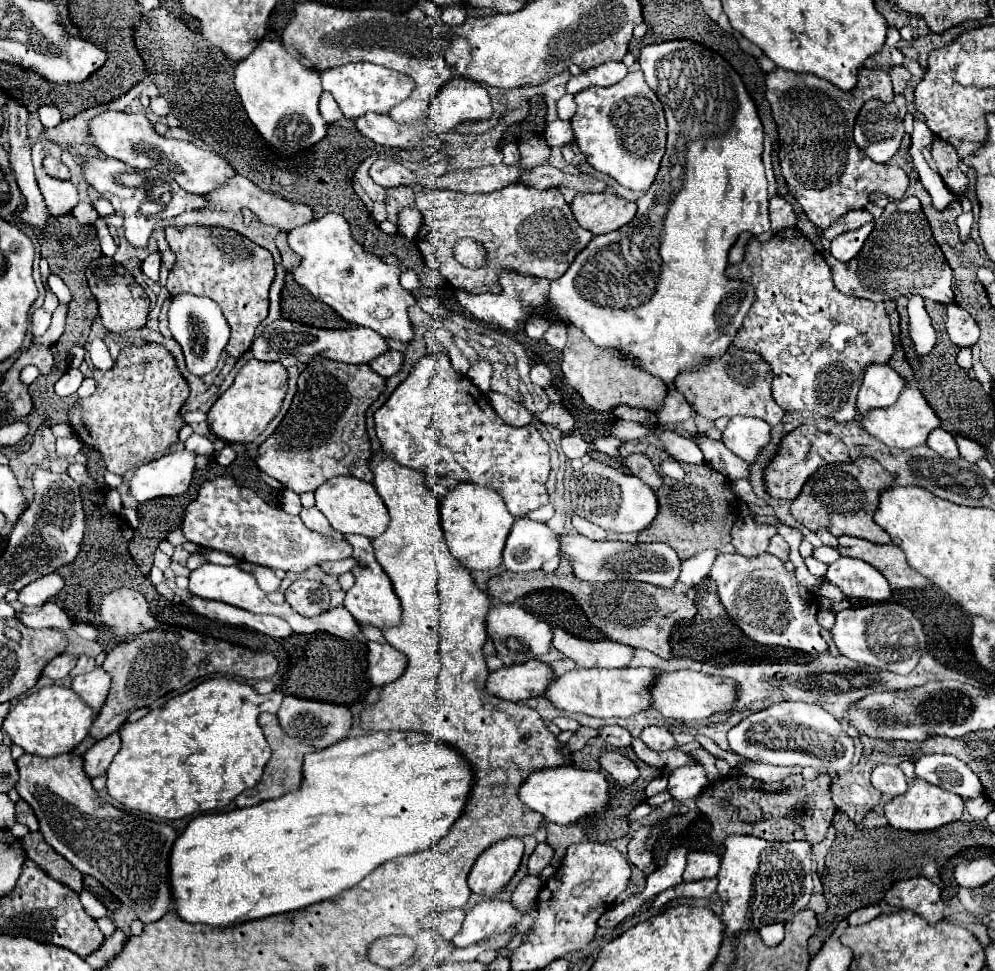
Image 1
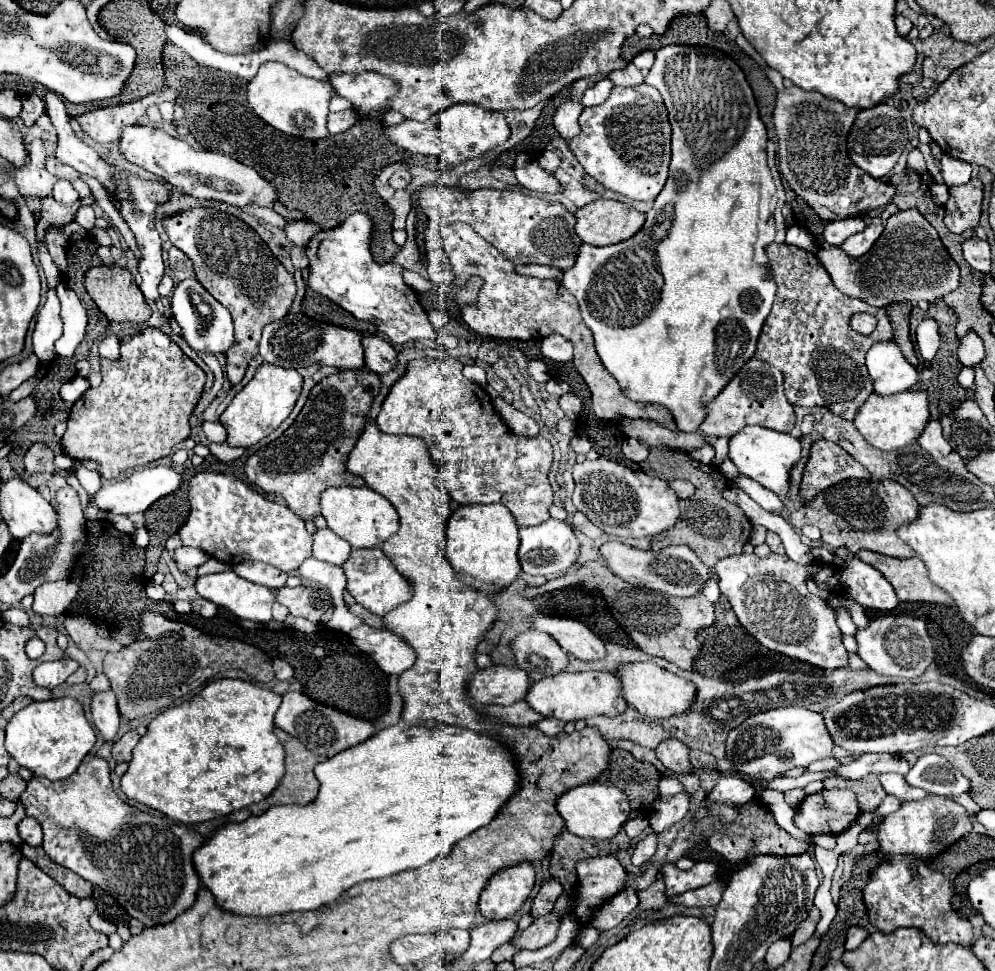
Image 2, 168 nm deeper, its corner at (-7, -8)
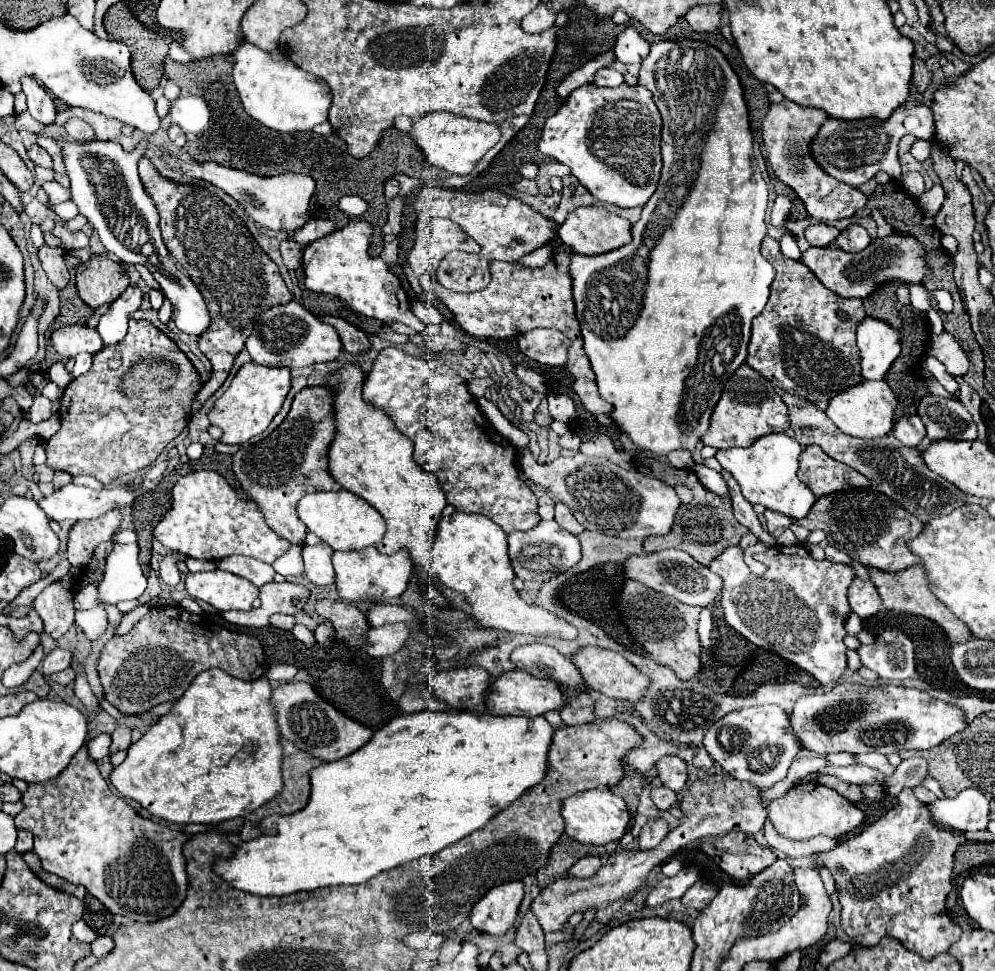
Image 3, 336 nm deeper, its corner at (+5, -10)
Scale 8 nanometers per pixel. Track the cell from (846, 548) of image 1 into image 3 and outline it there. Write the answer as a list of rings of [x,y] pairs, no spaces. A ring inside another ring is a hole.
[[[912,566],[908,570],[900,570],[896,574],[884,574],[882,570],[872,570],[868,568],[870,572],[870,578],[872,578],[872,584],[876,586],[880,598],[882,598],[882,604],[888,608],[888,610],[896,610],[896,612],[906,612],[906,614],[914,614],[914,616],[924,616],[928,620],[932,620],[934,624],[938,624],[944,634],[948,636],[950,642],[968,642],[972,640],[972,632],[970,628],[960,622],[930,590],[930,582],[928,582],[928,576],[924,572],[922,566]]]

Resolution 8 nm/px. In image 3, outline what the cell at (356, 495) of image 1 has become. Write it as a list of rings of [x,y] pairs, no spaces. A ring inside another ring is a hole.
[[[338,490],[338,492],[314,492],[306,494],[296,506],[298,518],[306,524],[310,532],[314,532],[322,542],[326,542],[332,550],[360,550],[372,544],[378,544],[386,532],[384,518],[360,496]]]

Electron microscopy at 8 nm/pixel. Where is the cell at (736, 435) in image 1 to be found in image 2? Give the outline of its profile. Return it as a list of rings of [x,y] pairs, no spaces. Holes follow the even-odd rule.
[[[748,426],[748,428],[744,428],[744,432],[734,434],[730,438],[728,446],[730,446],[728,456],[742,474],[760,482],[764,488],[776,492],[780,496],[780,500],[786,500],[790,468],[800,460],[798,438],[792,438],[790,434],[782,434],[782,432],[776,432],[776,430],[760,428],[760,426]]]

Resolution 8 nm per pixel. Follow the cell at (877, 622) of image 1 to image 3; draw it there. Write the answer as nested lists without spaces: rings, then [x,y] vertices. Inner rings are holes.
[[[886,630],[884,642],[876,640],[858,650],[864,666],[874,670],[884,680],[906,680],[916,672],[914,644],[900,630]],[[884,670],[884,674],[880,674]]]

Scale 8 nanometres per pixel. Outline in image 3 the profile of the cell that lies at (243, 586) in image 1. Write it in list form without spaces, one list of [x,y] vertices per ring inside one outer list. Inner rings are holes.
[[[224,570],[196,572],[186,576],[186,590],[194,600],[204,600],[216,610],[252,610],[258,588],[236,574]]]

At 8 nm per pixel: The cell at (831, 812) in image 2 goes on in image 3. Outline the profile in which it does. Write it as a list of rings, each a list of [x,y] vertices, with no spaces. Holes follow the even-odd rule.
[[[818,782],[796,784],[782,798],[772,800],[768,810],[770,810],[768,818],[776,828],[776,832],[790,840],[808,840],[820,834],[828,838],[838,838],[840,834],[846,834],[864,822],[864,812],[856,804],[840,796],[836,790],[822,786]]]

